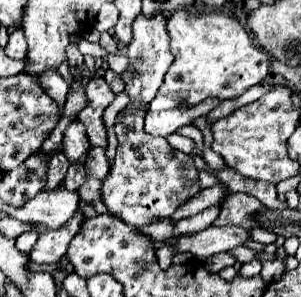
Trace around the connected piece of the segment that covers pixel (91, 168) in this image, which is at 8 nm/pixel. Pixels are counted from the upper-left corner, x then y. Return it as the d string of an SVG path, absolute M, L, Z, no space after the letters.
M93 147L90 149L86 163L85 171L88 176L97 175L104 178L105 173L108 175L110 164L105 157L105 150L101 147Z

